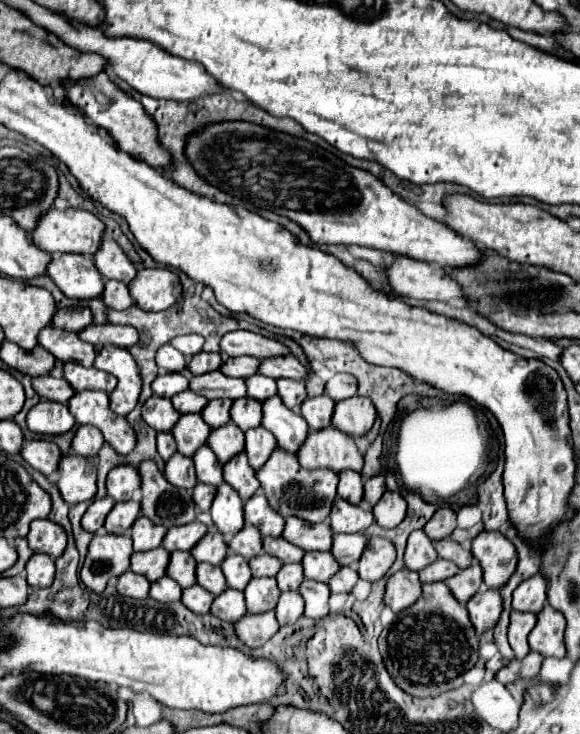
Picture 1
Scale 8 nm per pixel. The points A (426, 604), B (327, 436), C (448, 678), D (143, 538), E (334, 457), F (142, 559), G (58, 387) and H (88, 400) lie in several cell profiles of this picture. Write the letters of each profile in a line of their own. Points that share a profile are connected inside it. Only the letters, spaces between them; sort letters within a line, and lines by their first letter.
A C
B E
D
F
G
H

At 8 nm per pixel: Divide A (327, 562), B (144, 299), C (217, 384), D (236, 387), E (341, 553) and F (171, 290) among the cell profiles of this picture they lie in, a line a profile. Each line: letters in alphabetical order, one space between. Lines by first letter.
A
B F
C D
E

